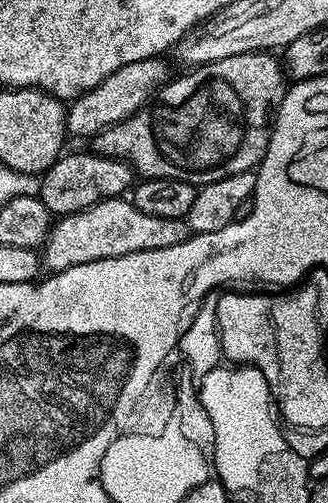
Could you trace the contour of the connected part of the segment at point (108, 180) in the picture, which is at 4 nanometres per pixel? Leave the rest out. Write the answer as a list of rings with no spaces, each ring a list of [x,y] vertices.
[[[65,153],[40,178],[39,197],[53,216],[82,212],[105,198],[119,198],[127,195],[134,185],[134,171],[126,162],[116,158],[104,158],[101,154]]]

